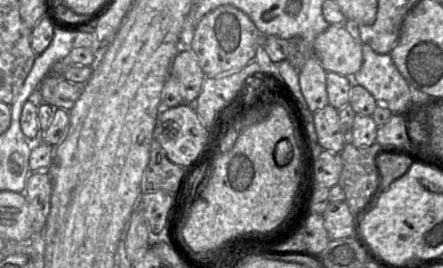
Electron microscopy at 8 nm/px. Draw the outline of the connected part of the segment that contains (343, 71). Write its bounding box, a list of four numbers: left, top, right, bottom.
[313,21,363,77]

